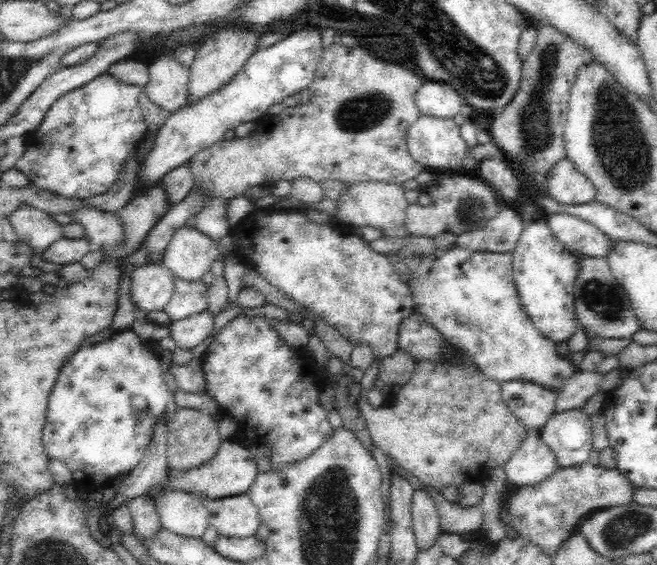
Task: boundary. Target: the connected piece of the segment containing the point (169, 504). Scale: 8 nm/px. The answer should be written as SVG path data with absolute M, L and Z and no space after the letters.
M167 490L153 496L151 505L158 511L161 526L180 536L201 538L209 525L209 512L200 495L180 490Z

